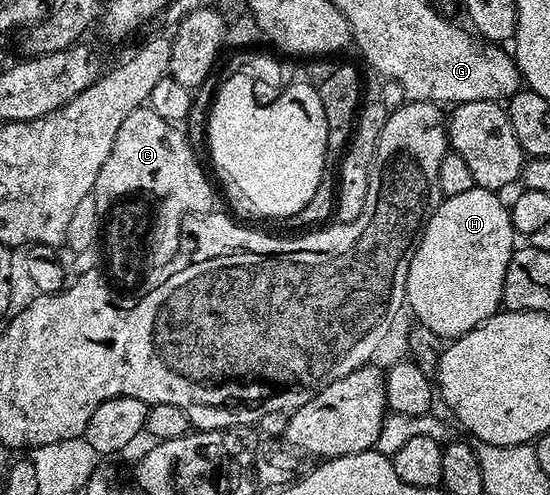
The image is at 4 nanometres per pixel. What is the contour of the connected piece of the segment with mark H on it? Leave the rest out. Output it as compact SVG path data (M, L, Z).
M474 187L462 194L444 196L413 251L406 278L406 304L419 323L441 338L455 338L474 330L495 316L504 299L506 266L514 251L512 214L507 203L499 200L490 188Z

